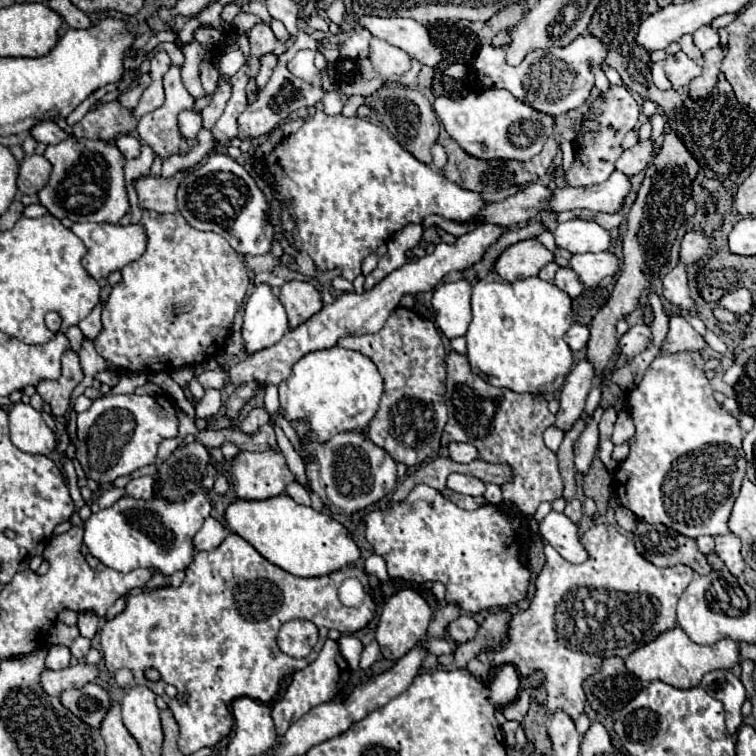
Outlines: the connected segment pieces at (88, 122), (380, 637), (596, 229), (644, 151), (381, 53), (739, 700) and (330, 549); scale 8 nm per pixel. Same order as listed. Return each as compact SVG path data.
M97 101L89 113L73 125L73 135L85 139L115 139L119 135L133 133L137 123L139 119L133 115L133 109L123 107L119 101Z
M403 589L395 593L395 597L391 597L383 605L383 611L375 629L375 639L381 647L381 655L391 661L401 659L407 651L411 651L421 641L421 637L425 637L429 621L431 621L431 609L419 593L415 593L413 589Z
M571 219L567 223L559 223L555 233L555 243L569 253L599 253L607 251L611 245L609 233L599 227L595 221Z
M651 141L637 143L635 147L623 151L623 155L615 163L615 169L625 173L627 177L633 177L639 171L643 171L651 159L653 159L653 145L651 145Z
M371 39L371 51L369 51L369 61L375 67L375 73L383 79L393 79L409 71L411 61L409 55L403 53L401 49L395 49L393 45L387 45L385 41Z
M715 669L703 677L699 687L705 689L711 697L719 699L725 705L727 731L731 735L735 735L743 721L741 705L745 701L745 687L739 681L739 677L735 677L729 669Z
M285 493L263 501L235 499L225 509L223 525L249 541L267 561L297 577L321 577L359 559L359 547L341 523L321 511L295 503Z

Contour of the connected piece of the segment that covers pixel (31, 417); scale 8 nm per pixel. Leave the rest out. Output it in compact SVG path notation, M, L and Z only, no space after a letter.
M17 403L9 409L9 429L13 445L25 453L51 455L57 447L53 431L31 405Z

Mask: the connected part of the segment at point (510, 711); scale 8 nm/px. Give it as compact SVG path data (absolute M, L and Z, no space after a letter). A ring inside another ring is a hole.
M522 689L518 693L517 700L508 706L502 708L502 713L509 721L516 720L521 723L528 712L530 704L531 692L522 692Z

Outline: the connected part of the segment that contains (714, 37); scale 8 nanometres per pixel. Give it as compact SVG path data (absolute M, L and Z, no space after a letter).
M705 25L705 27L699 27L693 33L693 41L705 53L705 51L709 51L709 49L713 49L713 47L719 45L719 35L717 35L715 29L711 29L709 25Z

